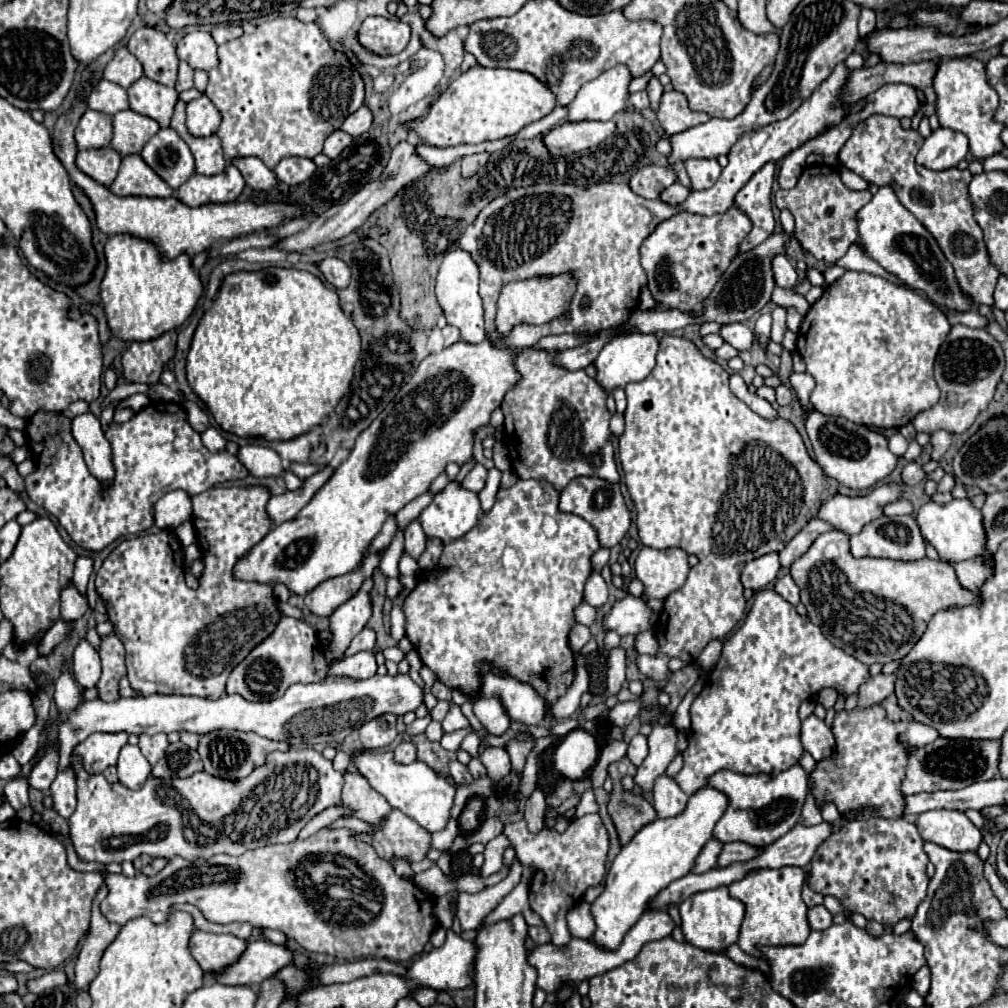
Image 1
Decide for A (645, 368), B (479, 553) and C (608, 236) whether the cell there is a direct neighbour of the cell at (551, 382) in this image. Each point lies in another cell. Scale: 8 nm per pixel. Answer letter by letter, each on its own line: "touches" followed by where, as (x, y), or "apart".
A: touches (601, 386)
B: touches (542, 479)
C: touches (525, 347)

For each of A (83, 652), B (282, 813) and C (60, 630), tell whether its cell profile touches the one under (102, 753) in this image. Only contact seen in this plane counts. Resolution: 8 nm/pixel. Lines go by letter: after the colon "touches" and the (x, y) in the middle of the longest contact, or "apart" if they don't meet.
A: apart
B: touches (84, 765)
C: apart

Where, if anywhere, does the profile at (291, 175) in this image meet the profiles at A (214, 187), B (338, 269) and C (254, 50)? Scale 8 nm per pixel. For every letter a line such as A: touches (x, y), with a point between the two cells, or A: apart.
A: apart
B: apart
C: touches (291, 156)

